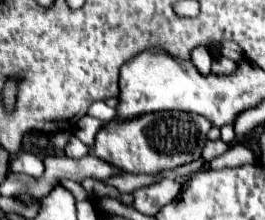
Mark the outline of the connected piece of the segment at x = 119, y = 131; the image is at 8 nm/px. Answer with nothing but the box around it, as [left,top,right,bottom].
[94,111,210,175]

